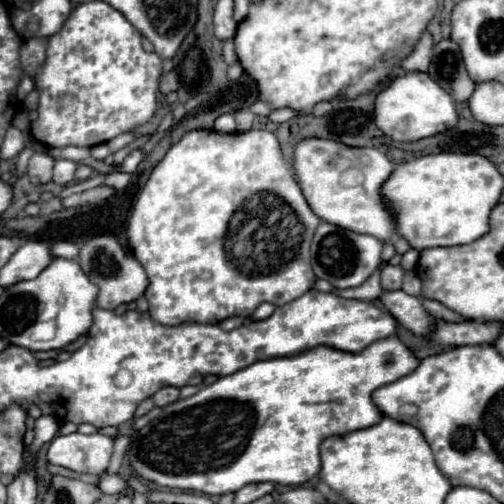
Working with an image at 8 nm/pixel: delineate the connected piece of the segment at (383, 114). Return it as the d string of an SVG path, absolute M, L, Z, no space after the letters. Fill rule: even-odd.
M410 71L392 79L390 85L376 95L374 121L378 129L394 141L418 141L454 127L458 115L454 99L450 99L450 95L446 95L446 91L442 91L442 87L438 87L430 75L422 71Z

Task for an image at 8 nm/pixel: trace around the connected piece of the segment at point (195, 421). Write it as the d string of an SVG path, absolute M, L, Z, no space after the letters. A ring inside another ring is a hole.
M398 337L376 341L360 353L318 345L292 357L256 361L232 375L218 377L212 385L202 387L188 399L166 405L158 419L150 421L136 433L128 451L130 465L138 477L154 481L160 487L206 495L224 495L238 491L248 483L260 481L280 485L306 483L322 469L322 441L332 435L346 435L380 423L384 415L372 401L372 393L382 385L410 375L418 363L420 361L412 349L406 347Z

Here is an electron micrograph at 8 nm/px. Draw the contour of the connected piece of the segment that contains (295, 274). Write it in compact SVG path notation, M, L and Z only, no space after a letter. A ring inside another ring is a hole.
M208 129L200 131L188 131L176 145L170 147L170 151L164 155L164 159L152 169L150 179L142 187L136 205L133 205L130 225L128 225L128 243L134 253L134 257L142 263L148 275L148 289L146 289L146 299L150 303L150 317L156 323L174 327L182 323L220 323L228 317L240 315L248 317L252 311L264 303L270 301L274 305L286 305L300 295L304 295L308 289L312 289L312 283L316 281L316 275L310 267L310 243L314 237L316 227L322 223L318 215L310 209L306 203L306 197L302 195L302 189L298 187L298 181L294 179L294 169L292 165L286 163L280 143L272 131L266 129L250 129L246 133L216 133Z

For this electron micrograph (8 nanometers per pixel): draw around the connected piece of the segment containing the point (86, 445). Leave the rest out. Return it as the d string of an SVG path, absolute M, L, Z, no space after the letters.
M58 435L48 449L48 461L78 473L100 475L108 469L114 451L114 439L106 435Z

